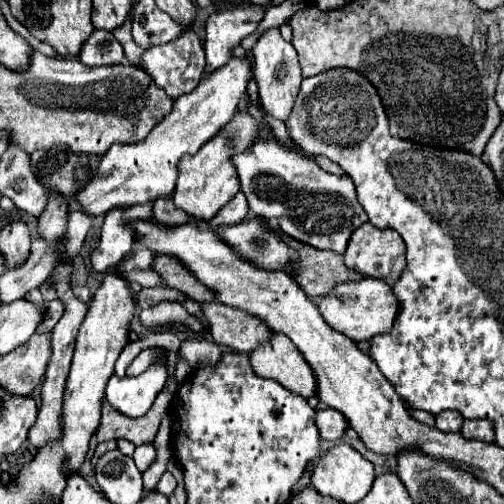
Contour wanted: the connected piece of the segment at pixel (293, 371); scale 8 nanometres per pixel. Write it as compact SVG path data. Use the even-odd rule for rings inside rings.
M273 334L273 340L259 346L259 350L253 350L249 358L259 376L277 380L303 398L317 394L317 380L311 366L287 336Z

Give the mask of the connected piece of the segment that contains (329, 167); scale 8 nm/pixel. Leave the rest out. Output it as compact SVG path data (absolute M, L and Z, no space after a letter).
M306 155L308 158L312 159L315 161L315 163L322 168L323 170L335 174L335 175L345 175L345 172L343 171L343 169L335 164L334 162L330 161L328 158L324 157L324 156L310 156L310 155Z

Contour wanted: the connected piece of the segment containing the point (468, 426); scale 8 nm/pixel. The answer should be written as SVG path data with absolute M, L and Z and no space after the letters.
M465 420L461 434L467 440L483 440L493 444L495 442L495 424L491 420Z

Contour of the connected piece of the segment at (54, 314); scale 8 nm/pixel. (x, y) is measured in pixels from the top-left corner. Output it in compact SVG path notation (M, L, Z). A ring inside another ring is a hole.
M53 300L49 302L49 308L47 308L47 316L43 320L43 330L53 330L53 326L59 322L59 318L63 316L63 302L61 300Z

